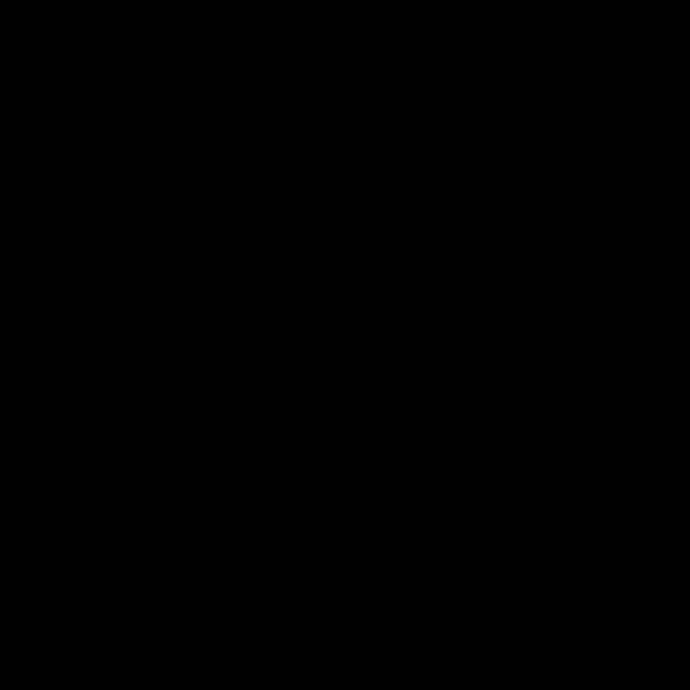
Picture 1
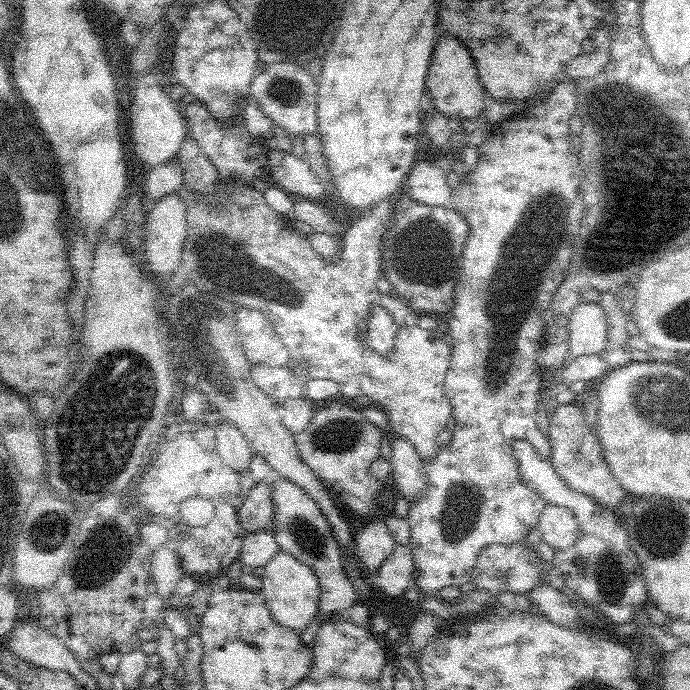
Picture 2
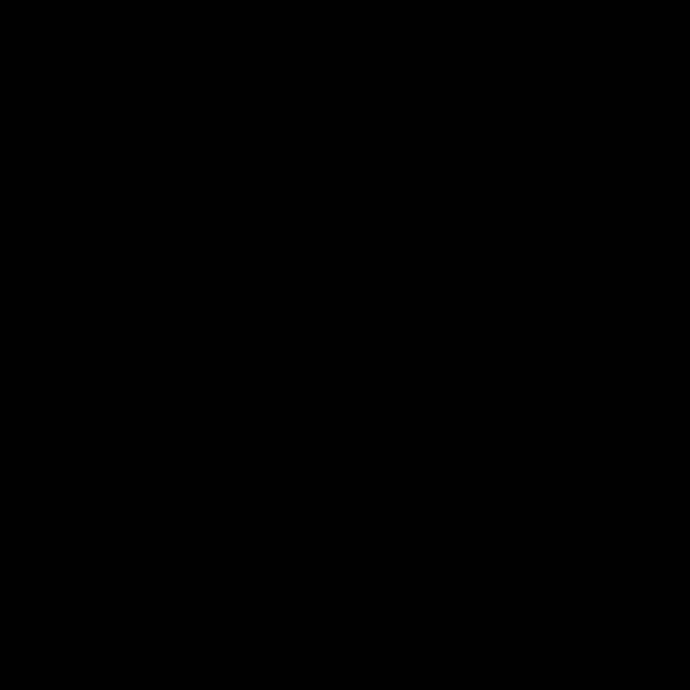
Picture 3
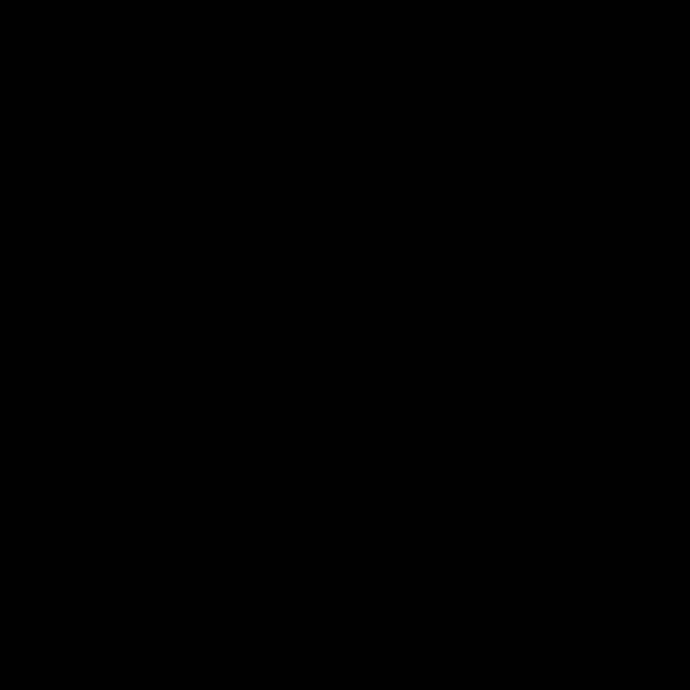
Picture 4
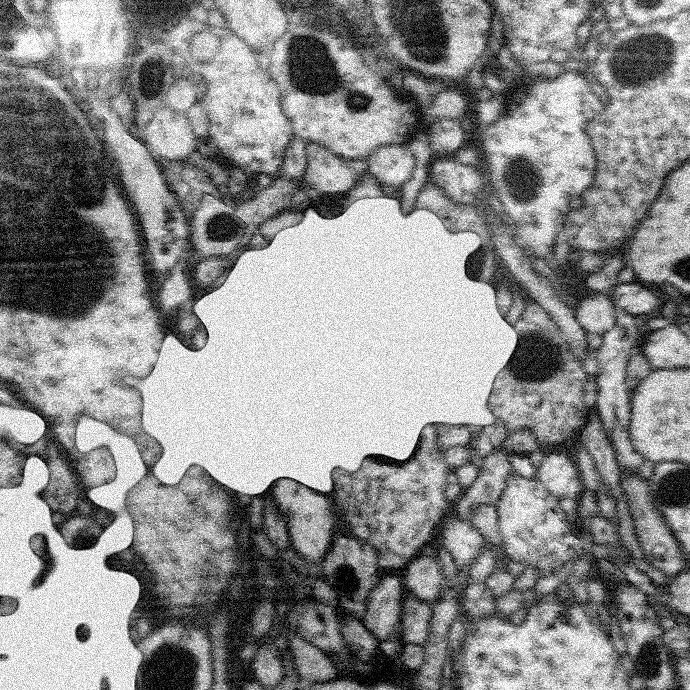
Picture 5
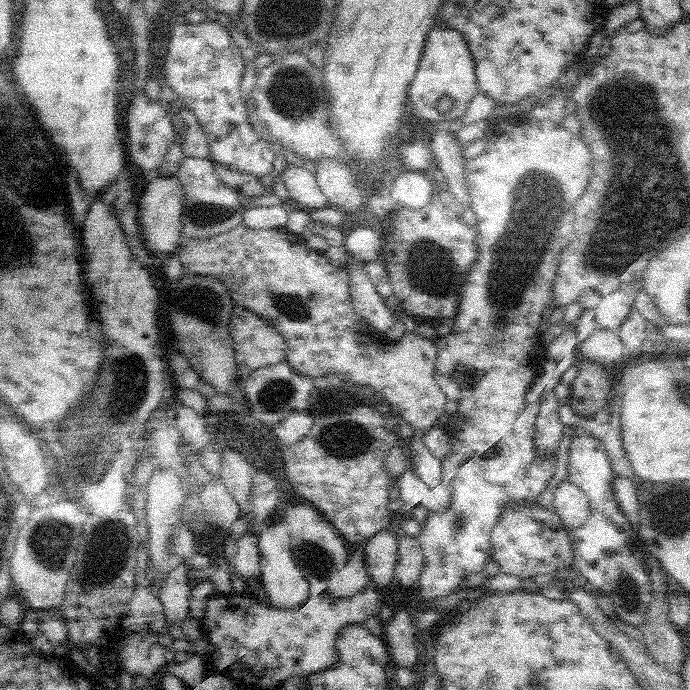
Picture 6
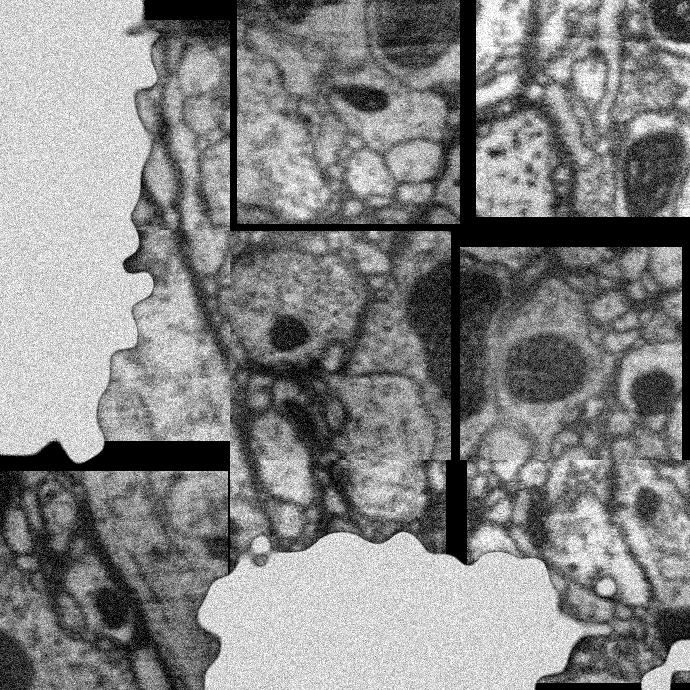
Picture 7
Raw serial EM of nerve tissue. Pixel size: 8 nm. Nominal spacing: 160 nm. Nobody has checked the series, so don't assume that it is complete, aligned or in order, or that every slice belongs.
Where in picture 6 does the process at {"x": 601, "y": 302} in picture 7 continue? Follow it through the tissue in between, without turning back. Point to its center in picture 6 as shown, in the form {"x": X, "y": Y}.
{"x": 604, "y": 348}

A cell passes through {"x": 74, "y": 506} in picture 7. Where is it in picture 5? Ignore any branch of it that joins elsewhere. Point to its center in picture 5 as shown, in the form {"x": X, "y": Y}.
{"x": 59, "y": 488}

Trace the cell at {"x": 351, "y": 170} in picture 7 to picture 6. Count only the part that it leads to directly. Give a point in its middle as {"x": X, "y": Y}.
{"x": 301, "y": 182}

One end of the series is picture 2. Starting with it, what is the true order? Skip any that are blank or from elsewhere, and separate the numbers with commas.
2, 6, 5, 7

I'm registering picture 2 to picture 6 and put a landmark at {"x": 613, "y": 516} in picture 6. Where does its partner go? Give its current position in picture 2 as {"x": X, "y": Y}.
{"x": 605, "y": 524}

